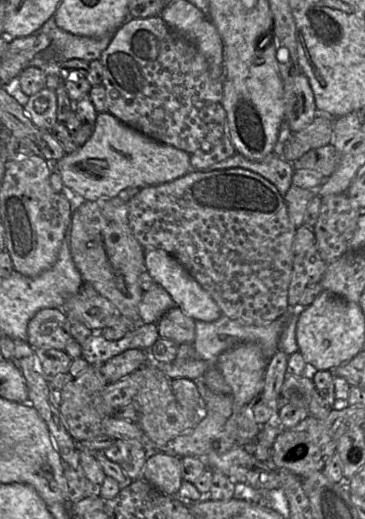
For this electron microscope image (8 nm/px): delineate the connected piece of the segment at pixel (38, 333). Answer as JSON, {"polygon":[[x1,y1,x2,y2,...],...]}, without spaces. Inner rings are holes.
{"polygon":[[43,308,28,323,27,342,33,348,55,348,65,350,67,343,74,339,64,310,59,308]]}

